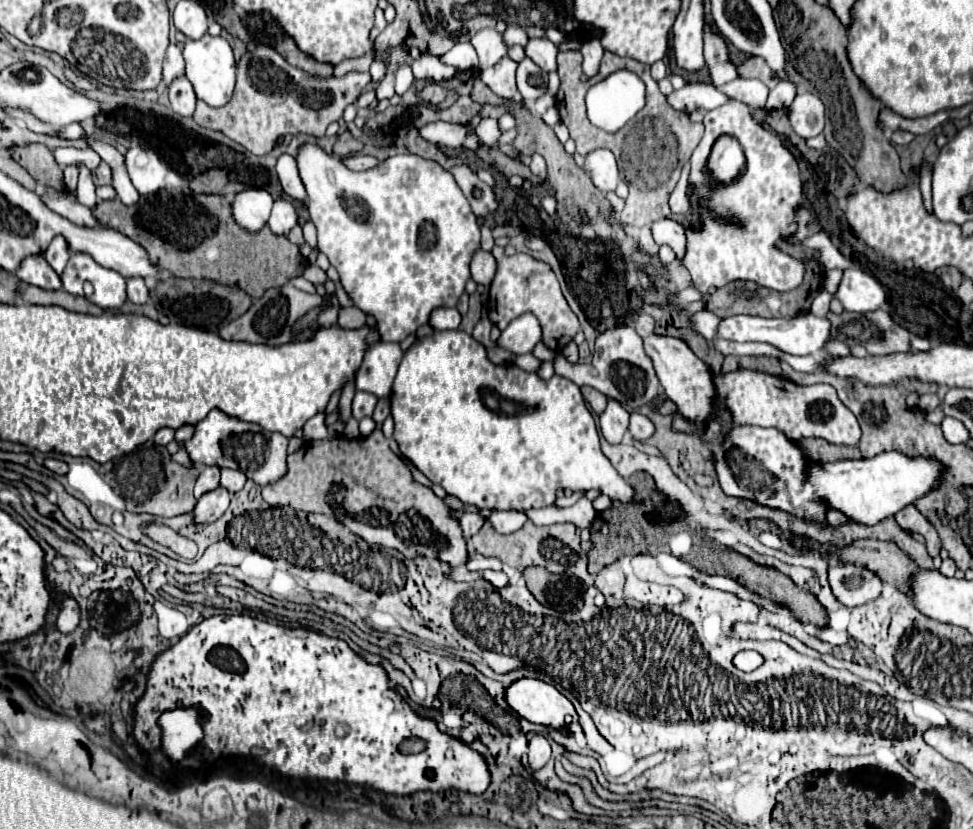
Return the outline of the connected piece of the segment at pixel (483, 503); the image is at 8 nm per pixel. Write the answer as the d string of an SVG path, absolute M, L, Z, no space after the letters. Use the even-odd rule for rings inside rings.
M436 331L430 337L420 339L414 343L402 357L398 375L394 379L392 387L392 417L394 417L394 439L398 447L404 451L404 455L416 465L432 483L440 485L448 495L458 497L462 503L478 507L478 509L502 509L502 511L528 511L528 509L540 509L554 505L556 491L558 489L572 489L572 491L588 491L588 489L600 489L604 495L620 501L620 503L640 503L634 489L618 475L618 471L612 467L612 463L604 457L600 451L598 431L592 413L586 409L586 403L582 399L580 387L560 375L554 375L548 383L542 381L536 373L528 373L518 369L516 365L494 365L488 361L484 345L472 339L472 335L464 331Z

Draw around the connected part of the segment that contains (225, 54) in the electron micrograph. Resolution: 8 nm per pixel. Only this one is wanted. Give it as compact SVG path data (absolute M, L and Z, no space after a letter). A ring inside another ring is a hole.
M208 33L196 41L188 39L184 45L184 59L186 59L186 77L192 83L196 97L212 107L226 105L226 101L230 101L232 97L236 79L236 61L228 41L224 37L212 37Z

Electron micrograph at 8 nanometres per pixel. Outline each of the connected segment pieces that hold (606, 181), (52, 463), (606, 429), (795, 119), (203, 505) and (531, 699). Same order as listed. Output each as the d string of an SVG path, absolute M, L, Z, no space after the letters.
M594 149L584 155L584 167L582 167L596 189L600 191L614 191L618 185L618 165L616 157L610 149Z
M46 458L43 465L57 475L64 475L68 472L68 464L56 458Z
M610 399L606 411L600 415L600 429L608 443L620 443L628 431L628 411L618 401Z
M796 93L788 107L788 119L796 135L816 137L824 129L824 103L812 93Z
M224 487L206 491L198 499L198 503L196 503L194 511L192 511L194 523L196 525L204 525L204 523L216 521L228 509L228 503L230 503L230 493Z
M520 679L506 687L508 705L524 719L566 731L566 719L578 723L574 705L552 685L540 679Z

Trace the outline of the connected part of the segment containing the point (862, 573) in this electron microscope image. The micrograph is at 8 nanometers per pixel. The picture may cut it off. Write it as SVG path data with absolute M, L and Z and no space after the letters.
M830 565L828 583L834 597L846 607L858 607L874 601L882 591L882 581L860 565Z

